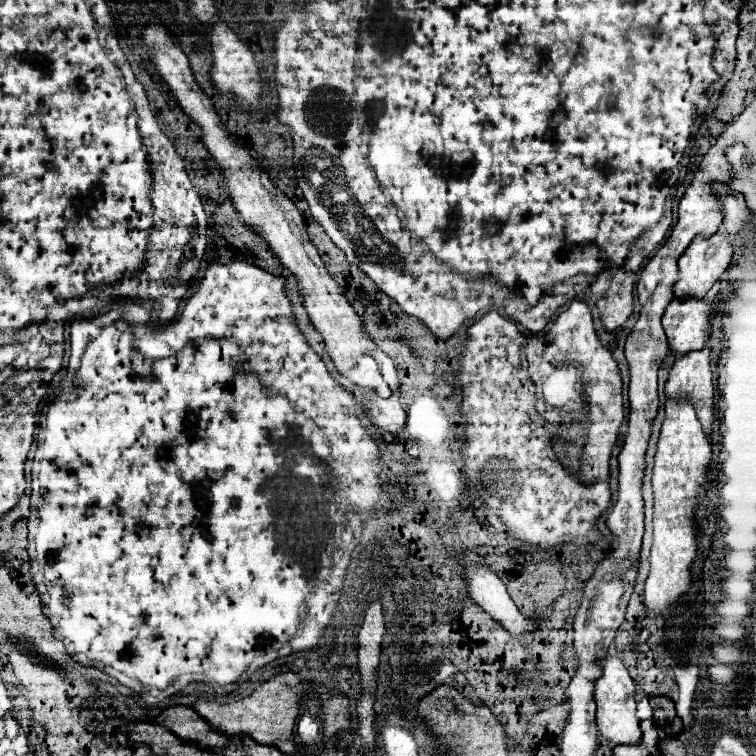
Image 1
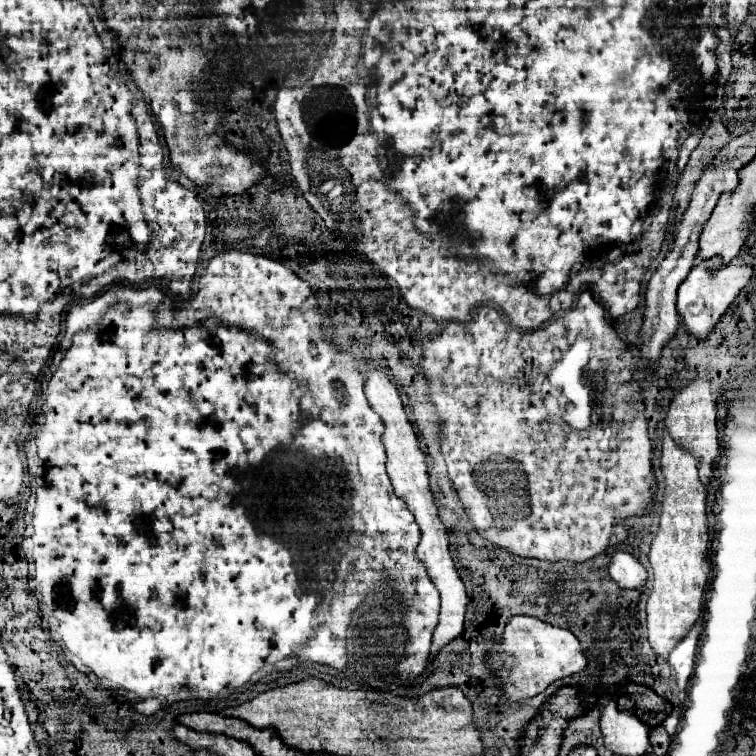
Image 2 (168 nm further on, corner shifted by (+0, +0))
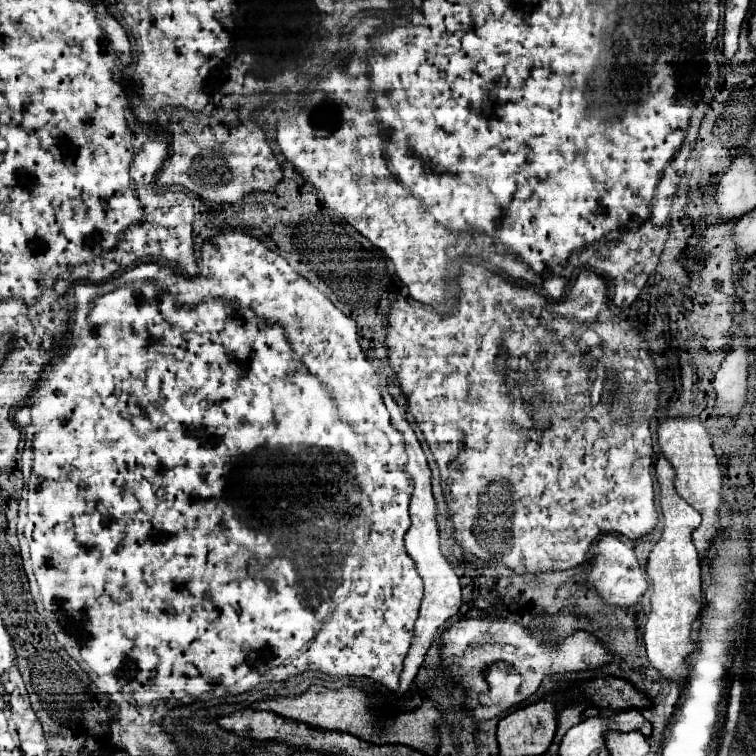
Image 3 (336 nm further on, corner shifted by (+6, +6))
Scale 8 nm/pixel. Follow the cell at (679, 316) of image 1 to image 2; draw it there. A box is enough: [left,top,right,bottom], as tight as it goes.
[678,260,752,340]

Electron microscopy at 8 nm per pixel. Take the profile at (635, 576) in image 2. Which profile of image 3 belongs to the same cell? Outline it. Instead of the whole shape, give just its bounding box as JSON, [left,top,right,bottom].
[588,534,648,608]

